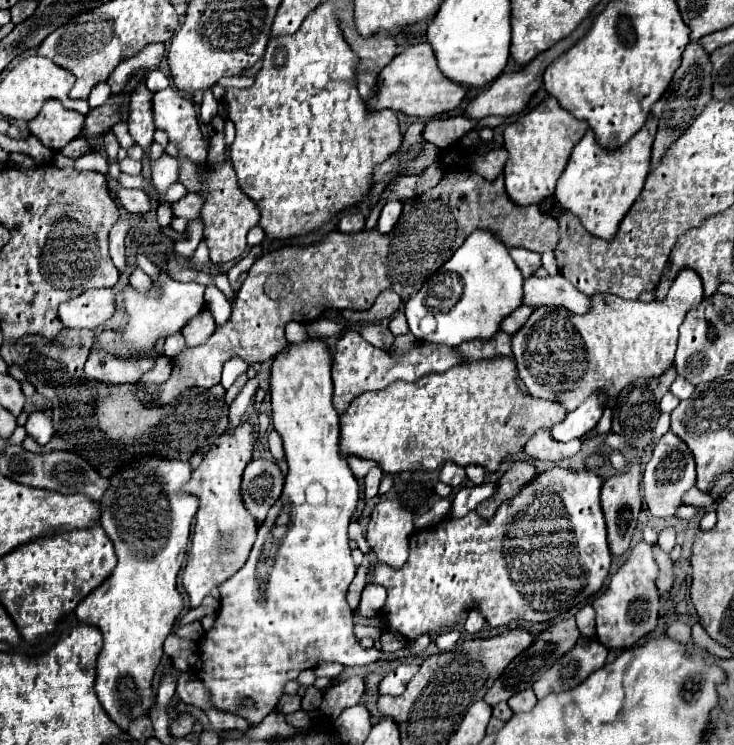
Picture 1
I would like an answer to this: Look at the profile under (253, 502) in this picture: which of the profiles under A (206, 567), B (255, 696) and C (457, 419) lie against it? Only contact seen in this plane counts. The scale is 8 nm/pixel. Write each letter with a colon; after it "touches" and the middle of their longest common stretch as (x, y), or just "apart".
A: touches (242, 494)
B: touches (275, 501)
C: apart

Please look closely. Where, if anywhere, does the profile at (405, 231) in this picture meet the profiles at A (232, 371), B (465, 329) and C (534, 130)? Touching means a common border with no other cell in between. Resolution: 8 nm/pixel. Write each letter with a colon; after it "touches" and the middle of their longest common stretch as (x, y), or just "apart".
A: touches (243, 360)
B: touches (456, 250)
C: touches (511, 199)

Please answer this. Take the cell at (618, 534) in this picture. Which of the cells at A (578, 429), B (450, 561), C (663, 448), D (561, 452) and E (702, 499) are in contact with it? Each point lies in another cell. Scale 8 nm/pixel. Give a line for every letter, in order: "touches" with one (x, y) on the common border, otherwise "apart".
A: apart
B: touches (604, 520)
C: touches (642, 492)
D: apart
E: apart

